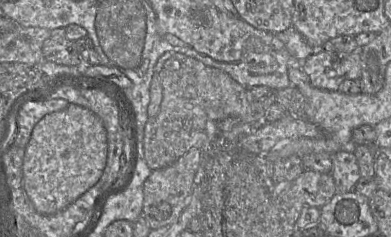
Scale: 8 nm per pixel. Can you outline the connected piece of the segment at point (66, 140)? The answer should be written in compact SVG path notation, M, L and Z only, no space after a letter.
M77 104L49 113L34 126L24 150L24 189L37 212L55 214L94 186L107 163L108 140L104 124L91 110Z

